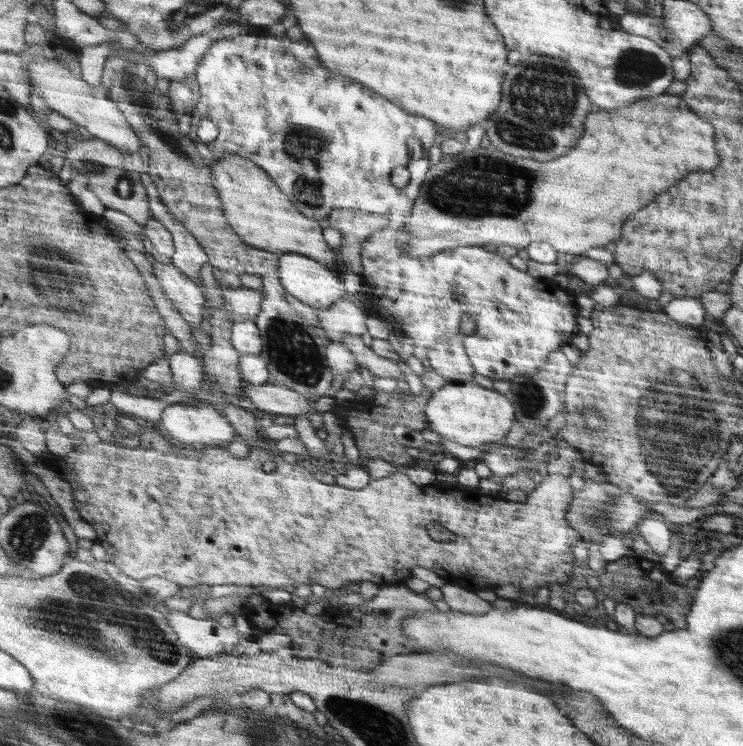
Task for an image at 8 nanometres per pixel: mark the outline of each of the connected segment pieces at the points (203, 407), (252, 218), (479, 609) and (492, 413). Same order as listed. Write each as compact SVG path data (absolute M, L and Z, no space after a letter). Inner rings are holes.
M204 402L171 404L162 411L158 427L167 437L194 446L216 444L225 447L238 439L230 420Z
M236 156L218 159L218 162L210 163L208 167L212 171L212 185L220 194L224 215L232 229L248 245L272 251L279 256L285 253L304 254L324 262L324 266L334 267L334 264L338 264L336 252L326 244L322 236L322 226L294 206L295 203L286 198L287 195L263 167Z
M446 584L441 588L443 600L451 610L464 612L464 614L486 614L491 610L491 603L474 591L466 590L457 584Z
M472 381L450 382L438 389L427 403L426 415L433 437L452 440L464 446L476 447L504 440L514 424L512 402L506 396L494 390L486 390Z

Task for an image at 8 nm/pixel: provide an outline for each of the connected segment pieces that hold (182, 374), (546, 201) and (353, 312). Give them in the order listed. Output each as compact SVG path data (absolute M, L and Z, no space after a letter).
M180 350L172 354L168 360L173 381L178 385L176 390L191 393L201 386L204 368L197 359Z
M662 94L648 102L642 100L618 110L600 110L592 114L592 118L588 118L584 142L580 142L572 154L564 154L564 158L552 162L514 157L496 152L494 146L490 147L492 150L478 148L464 150L456 156L444 155L439 164L432 166L432 174L427 174L412 214L404 222L404 228L412 236L404 252L422 258L460 246L494 243L522 249L538 240L546 240L560 252L583 256L590 248L618 240L622 224L630 214L654 202L660 192L684 180L686 174L716 169L721 164L714 144L717 129L718 126L696 116L681 96Z
M340 299L328 308L316 308L318 326L324 329L331 342L341 341L344 335L362 335L367 332L369 309L362 310L350 299Z

